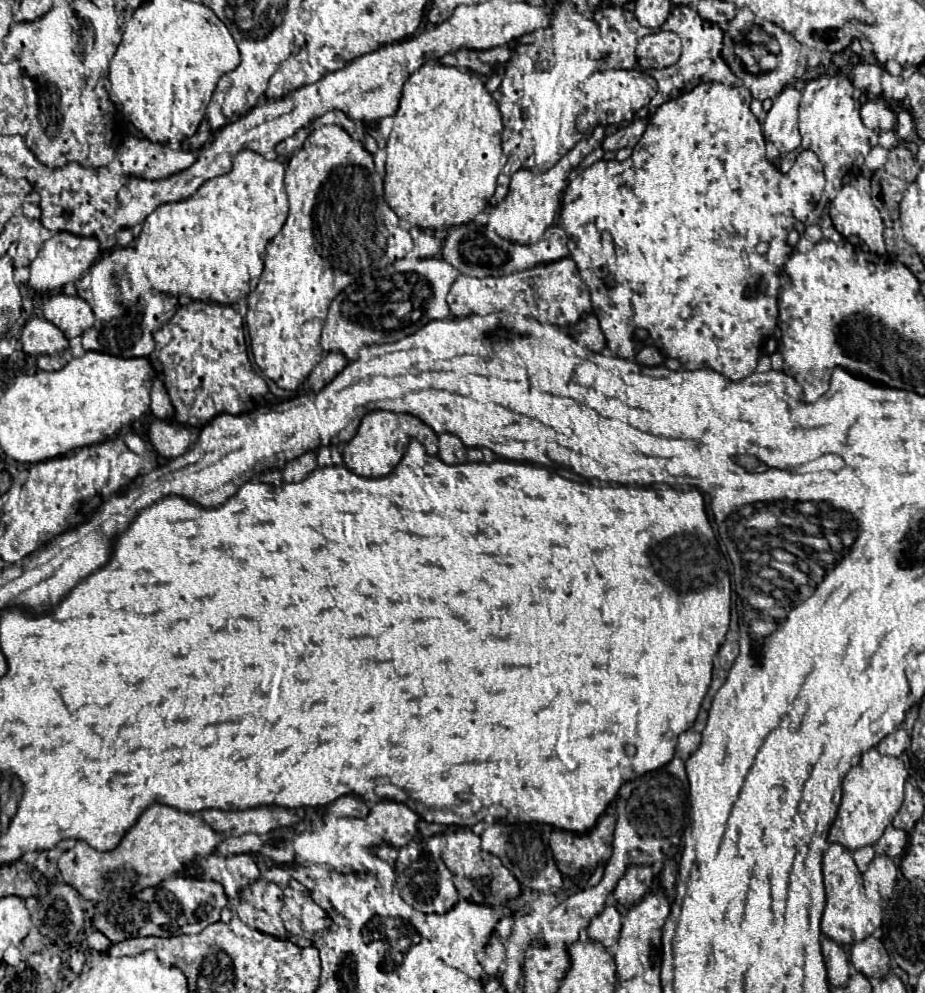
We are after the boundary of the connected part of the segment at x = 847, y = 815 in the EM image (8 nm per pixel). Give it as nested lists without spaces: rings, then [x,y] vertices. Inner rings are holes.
[[[874,748],[868,750],[842,780],[842,798],[836,818],[828,830],[828,842],[838,842],[848,850],[876,844],[904,802],[904,782],[906,770],[898,758],[884,756]]]

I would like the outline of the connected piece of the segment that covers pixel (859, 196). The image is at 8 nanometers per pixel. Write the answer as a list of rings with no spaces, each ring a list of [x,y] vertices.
[[[857,175],[852,182],[844,185],[844,188],[836,194],[836,198],[830,204],[830,218],[834,228],[842,236],[858,236],[866,245],[866,250],[880,256],[886,256],[884,242],[884,224],[878,208],[874,206],[870,193],[870,181],[863,175]]]

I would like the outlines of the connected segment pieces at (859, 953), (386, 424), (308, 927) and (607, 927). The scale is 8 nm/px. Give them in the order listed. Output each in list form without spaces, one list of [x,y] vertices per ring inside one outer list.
[[[866,936],[850,948],[852,966],[866,976],[884,976],[888,968],[888,954],[876,936]]]
[[[386,410],[368,412],[362,418],[358,434],[344,448],[344,466],[360,476],[384,476],[402,458],[410,440],[414,440],[414,438],[420,438],[422,448],[426,448],[426,452],[430,456],[436,454],[438,434],[436,432],[432,434],[432,430],[428,426],[424,426],[418,418],[414,418],[410,414],[396,414],[396,412],[386,412]]]
[[[304,898],[302,900],[302,912],[300,912],[300,918],[302,918],[302,928],[306,930],[306,932],[314,932],[314,934],[318,934],[318,932],[324,932],[324,930],[328,930],[330,926],[334,926],[333,920],[330,920],[328,916],[326,916],[326,912],[316,904],[312,904],[308,898]]]
[[[604,906],[602,912],[594,914],[588,920],[586,934],[592,940],[602,942],[604,946],[614,946],[619,938],[621,928],[621,914],[614,906]]]

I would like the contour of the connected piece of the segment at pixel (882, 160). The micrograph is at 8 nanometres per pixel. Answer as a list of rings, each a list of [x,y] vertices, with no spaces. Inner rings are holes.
[[[874,146],[874,148],[868,152],[866,162],[864,162],[864,172],[866,172],[866,176],[874,174],[880,166],[884,166],[884,164],[888,162],[888,156],[890,156],[890,152],[888,152],[886,148]]]

